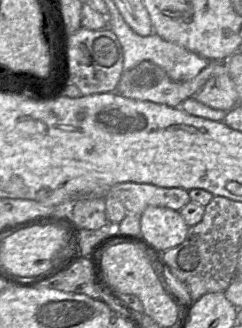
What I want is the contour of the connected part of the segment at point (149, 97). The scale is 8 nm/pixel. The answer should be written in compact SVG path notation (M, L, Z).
M143 61L131 69L122 72L116 87L116 93L123 97L151 101L157 104L164 104L169 107L180 107L182 102L194 95L201 89L214 72L222 66L225 61L210 61L195 77L186 81L174 81L168 77L166 72L156 64Z

